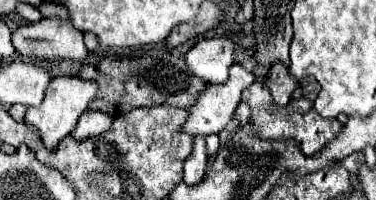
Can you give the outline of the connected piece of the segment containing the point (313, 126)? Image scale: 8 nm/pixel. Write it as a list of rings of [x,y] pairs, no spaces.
[[[256,80],[250,88],[246,88],[242,92],[242,100],[252,106],[252,116],[250,118],[254,122],[256,134],[260,138],[268,138],[268,140],[296,138],[298,144],[300,144],[300,150],[306,156],[312,156],[316,150],[320,150],[326,142],[330,142],[338,134],[338,128],[342,128],[342,124],[336,118],[334,120],[326,120],[316,110],[308,110],[308,112],[288,112],[286,108],[278,108],[272,102],[272,98],[270,98],[270,90],[266,90],[264,80]]]

